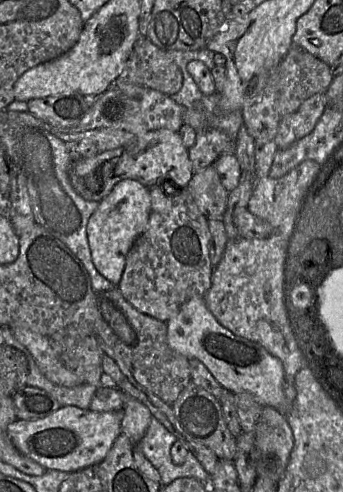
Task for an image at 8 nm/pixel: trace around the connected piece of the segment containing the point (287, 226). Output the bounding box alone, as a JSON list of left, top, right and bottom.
[204,160,320,412]

